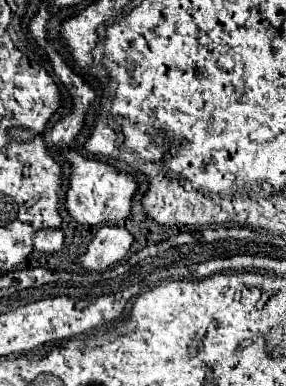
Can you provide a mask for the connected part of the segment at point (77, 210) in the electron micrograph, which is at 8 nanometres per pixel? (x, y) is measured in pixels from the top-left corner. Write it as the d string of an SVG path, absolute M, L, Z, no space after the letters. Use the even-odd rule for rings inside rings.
M71 150L66 159L72 164L72 178L66 194L66 208L76 222L88 224L88 226L110 224L110 222L116 224L130 216L132 198L138 192L136 178L132 178L122 170L116 170L106 162L85 157L76 150Z

